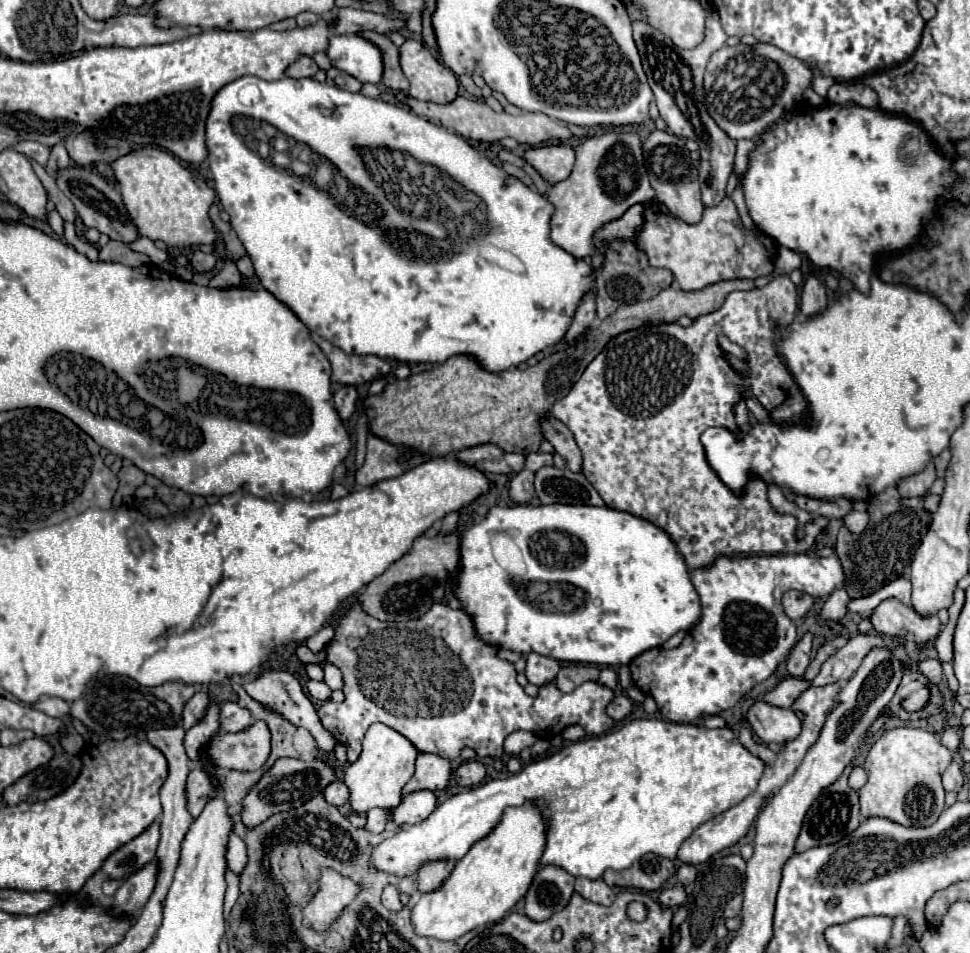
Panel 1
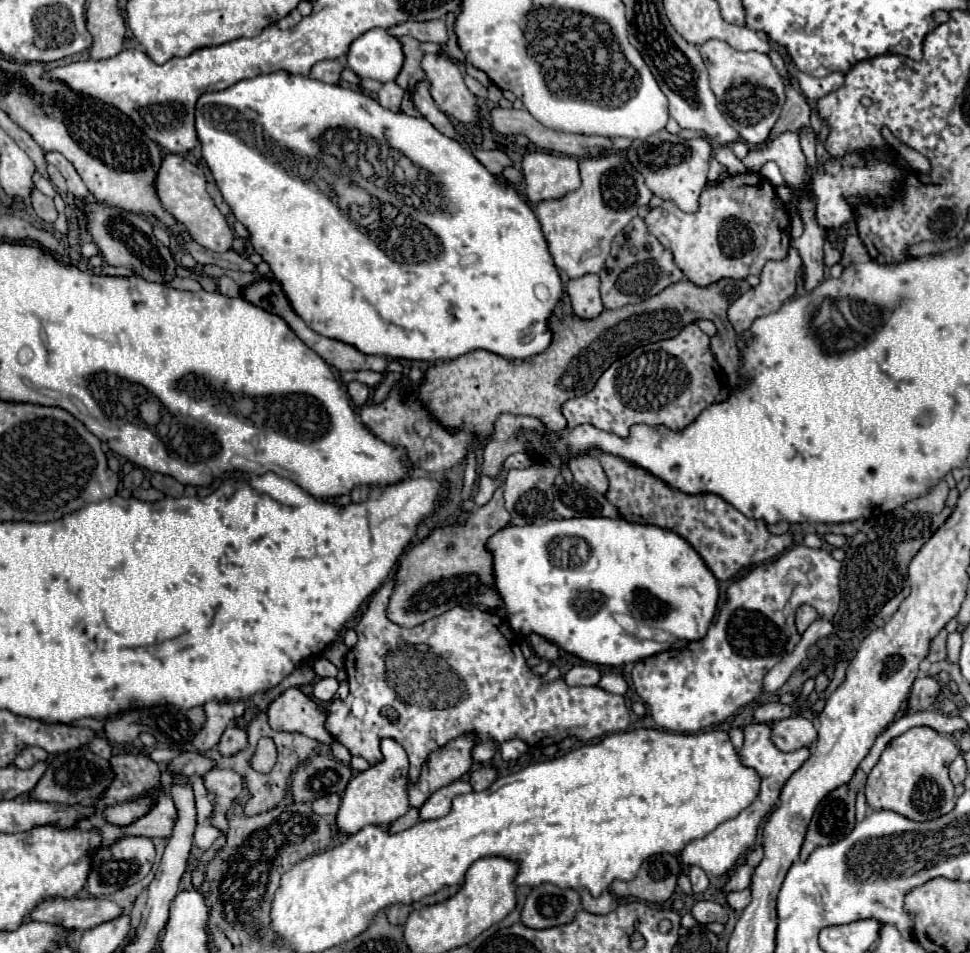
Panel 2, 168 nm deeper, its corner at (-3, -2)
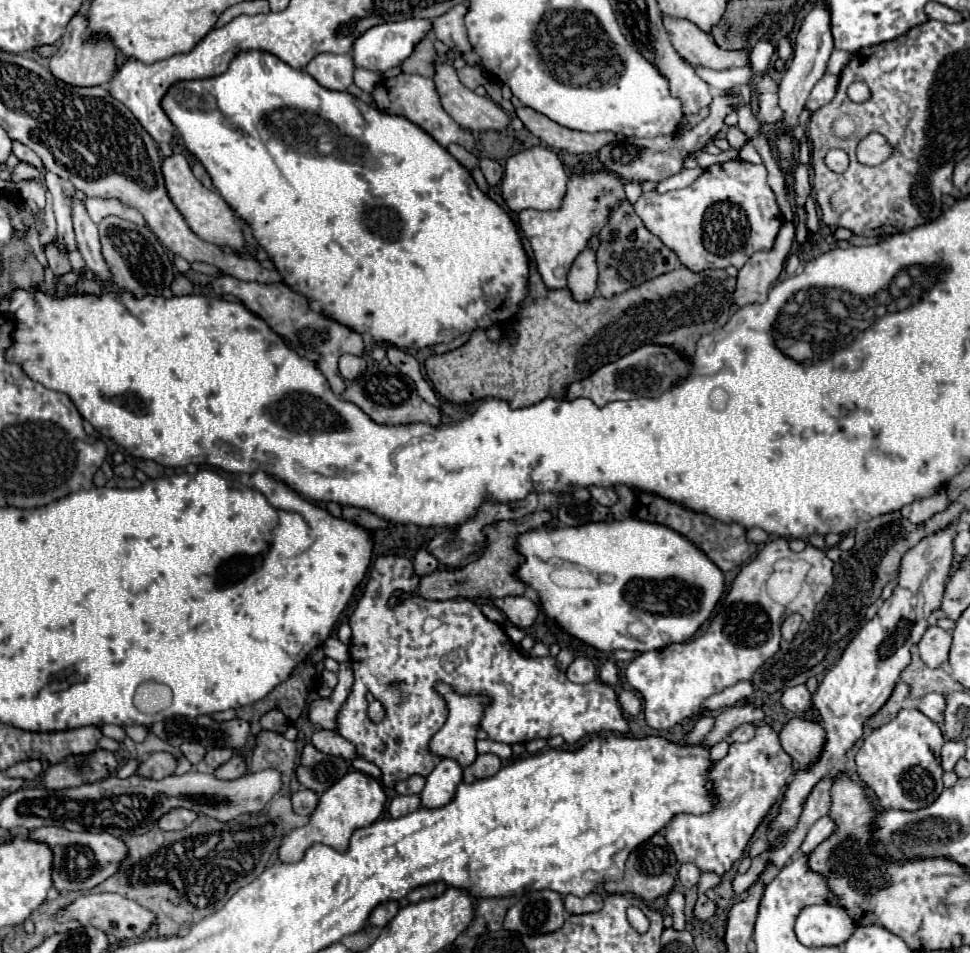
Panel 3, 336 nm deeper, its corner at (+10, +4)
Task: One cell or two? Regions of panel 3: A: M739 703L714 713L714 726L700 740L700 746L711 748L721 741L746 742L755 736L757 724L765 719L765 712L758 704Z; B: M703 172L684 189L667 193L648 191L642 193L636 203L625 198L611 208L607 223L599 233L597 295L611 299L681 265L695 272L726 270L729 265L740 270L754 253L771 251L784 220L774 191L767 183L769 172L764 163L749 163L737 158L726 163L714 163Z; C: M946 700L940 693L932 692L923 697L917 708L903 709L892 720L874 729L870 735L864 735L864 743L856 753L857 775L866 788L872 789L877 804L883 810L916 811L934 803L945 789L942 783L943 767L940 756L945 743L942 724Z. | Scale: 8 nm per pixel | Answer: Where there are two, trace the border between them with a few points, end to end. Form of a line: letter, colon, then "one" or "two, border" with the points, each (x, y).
A: two, border (756, 724), (752, 722), (741, 724), (729, 735), (728, 740)
B: two, border (633, 203), (632, 206), (635, 214), (676, 255), (681, 264)
C: two, border (916, 708), (929, 717), (941, 726)

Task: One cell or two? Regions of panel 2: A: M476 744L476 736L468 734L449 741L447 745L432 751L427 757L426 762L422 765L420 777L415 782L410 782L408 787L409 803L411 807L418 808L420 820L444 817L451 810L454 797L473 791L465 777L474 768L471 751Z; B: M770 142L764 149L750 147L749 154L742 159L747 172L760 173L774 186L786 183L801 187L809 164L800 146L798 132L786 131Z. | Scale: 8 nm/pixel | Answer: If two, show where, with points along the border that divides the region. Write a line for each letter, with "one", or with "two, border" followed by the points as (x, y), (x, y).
A: two, border (464, 778), (455, 779), (449, 784), (437, 788), (417, 807)
B: two, border (760, 172), (760, 169), (768, 161), (773, 161), (778, 166), (782, 179), (785, 182)

